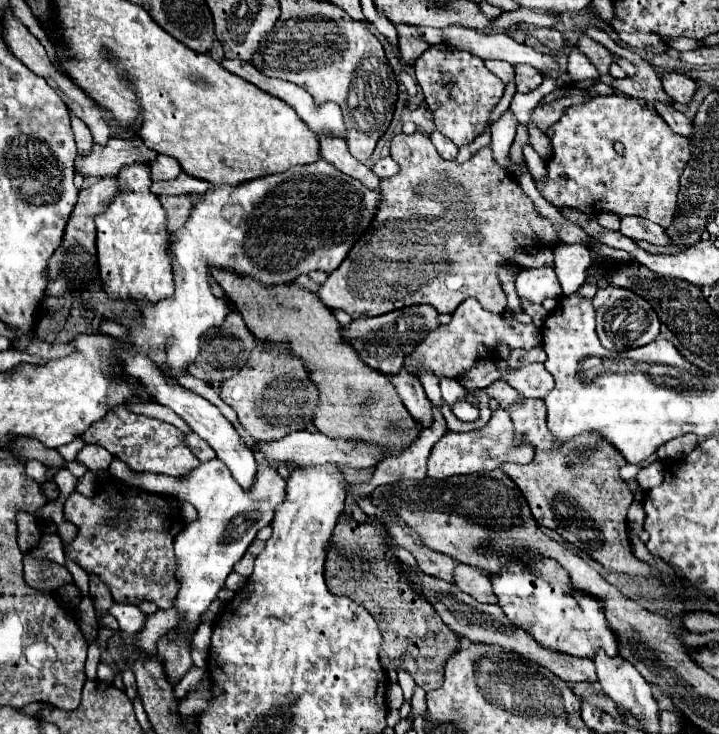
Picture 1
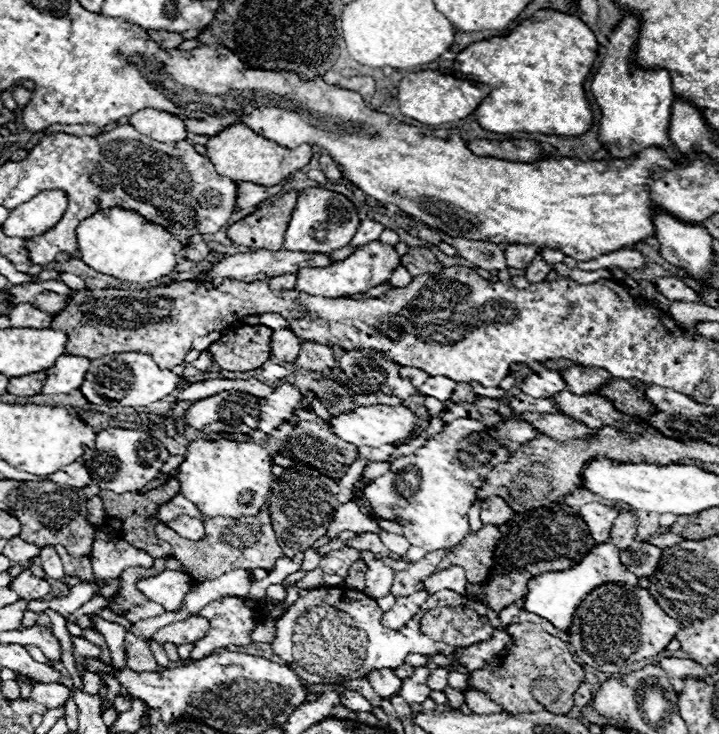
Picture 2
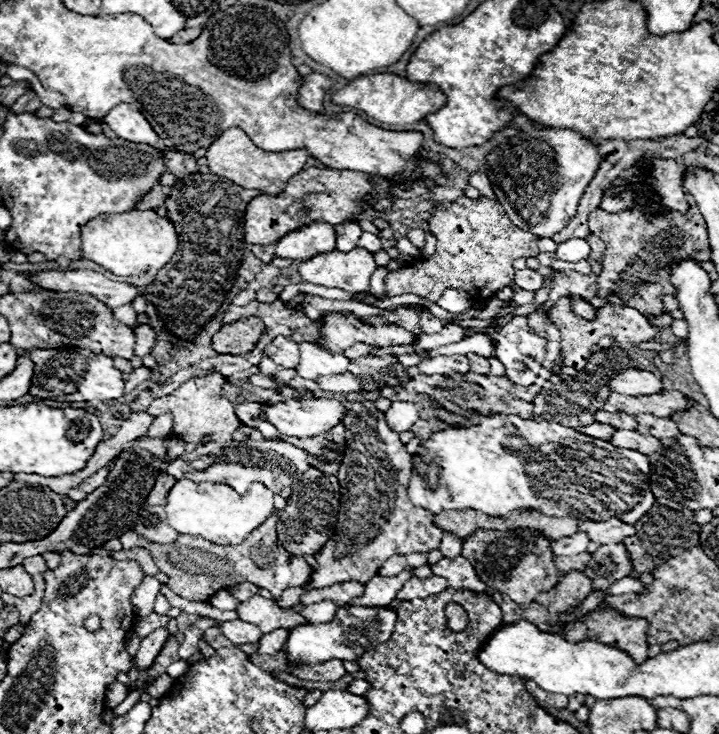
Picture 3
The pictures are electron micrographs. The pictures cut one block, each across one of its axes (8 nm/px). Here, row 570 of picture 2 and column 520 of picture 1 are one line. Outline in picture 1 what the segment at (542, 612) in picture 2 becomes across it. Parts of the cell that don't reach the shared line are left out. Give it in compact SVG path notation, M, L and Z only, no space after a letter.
M536 556L536 562L526 566L504 558L502 564L500 572L490 574L492 592L498 598L496 604L516 628L528 632L540 646L568 656L594 658L598 650L604 650L610 658L618 656L618 636L604 616L604 604L588 592L574 590L570 574L556 560Z

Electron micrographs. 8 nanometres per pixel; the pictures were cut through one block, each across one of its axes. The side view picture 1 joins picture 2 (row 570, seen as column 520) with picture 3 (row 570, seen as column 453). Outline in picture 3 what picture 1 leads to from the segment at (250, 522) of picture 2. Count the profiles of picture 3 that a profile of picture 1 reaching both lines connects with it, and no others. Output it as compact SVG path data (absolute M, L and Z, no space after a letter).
M274 512L238 546L216 546L198 536L178 536L174 544L154 544L144 540L134 530L124 532L120 536L120 542L124 548L146 548L152 554L160 572L170 578L170 590L184 600L206 602L218 590L236 586L240 582L252 582L260 588L270 590L272 596L278 598L286 588L306 586L312 580L312 568L302 556L294 556L278 544L276 524L278 514Z

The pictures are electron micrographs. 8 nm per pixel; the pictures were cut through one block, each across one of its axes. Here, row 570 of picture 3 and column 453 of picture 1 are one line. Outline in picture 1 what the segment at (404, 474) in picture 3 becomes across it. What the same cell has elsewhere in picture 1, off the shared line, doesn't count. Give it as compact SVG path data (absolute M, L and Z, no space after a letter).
M466 298L464 304L460 304L452 320L446 326L438 326L436 330L430 330L424 342L412 352L414 360L424 362L438 378L458 378L468 368L472 368L476 362L488 360L492 356L492 350L498 346L498 342L506 342L510 348L524 348L530 350L542 342L540 328L534 324L520 324L514 322L514 328L504 322L502 316L492 314L480 306L476 298Z

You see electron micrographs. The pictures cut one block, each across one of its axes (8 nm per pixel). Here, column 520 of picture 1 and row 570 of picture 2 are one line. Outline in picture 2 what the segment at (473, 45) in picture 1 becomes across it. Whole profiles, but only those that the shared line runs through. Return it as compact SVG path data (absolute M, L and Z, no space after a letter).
M44 546L40 550L40 562L42 562L42 570L50 576L50 578L64 578L64 568L62 568L62 560L56 554L54 546Z

